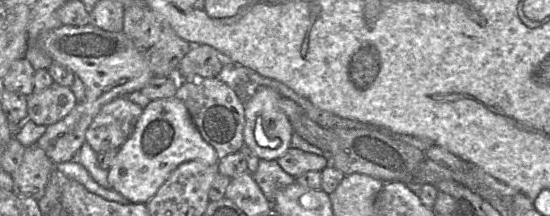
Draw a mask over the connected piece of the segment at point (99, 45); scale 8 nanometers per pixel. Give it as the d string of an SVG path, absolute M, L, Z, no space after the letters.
M91 24L62 25L41 33L37 44L53 61L70 69L85 86L84 99L63 119L47 126L35 143L53 163L69 162L86 142L86 131L100 109L117 97L140 91L155 75L124 32L109 32Z

